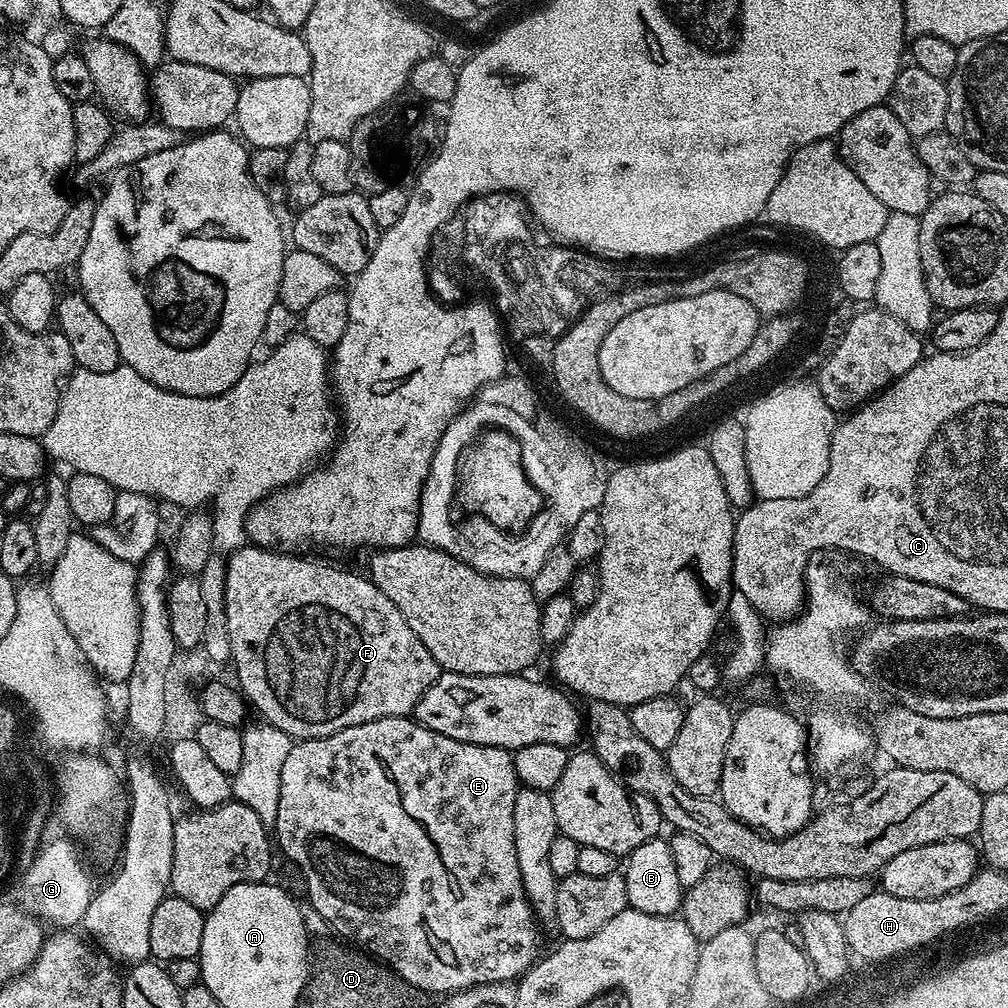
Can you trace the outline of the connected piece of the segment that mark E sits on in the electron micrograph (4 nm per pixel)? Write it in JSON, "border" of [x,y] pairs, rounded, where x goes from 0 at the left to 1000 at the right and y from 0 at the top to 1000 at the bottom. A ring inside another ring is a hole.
{"border":[[[384,710],[335,724],[326,730],[291,737],[288,748],[284,748],[284,756],[280,756],[272,833],[277,844],[279,841],[298,860],[306,880],[306,893],[311,903],[334,925],[330,926],[384,956],[418,985],[445,986],[476,976],[503,976],[515,973],[534,951],[534,914],[522,891],[518,867],[514,867],[514,847],[510,847],[510,792],[513,785],[514,775],[505,743],[454,736],[454,732],[442,732],[442,728],[435,728],[411,712]]]}

